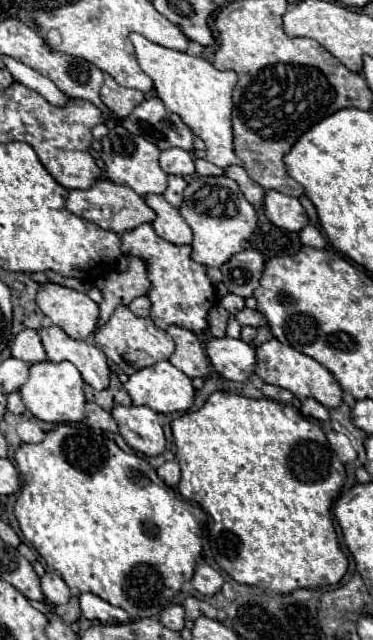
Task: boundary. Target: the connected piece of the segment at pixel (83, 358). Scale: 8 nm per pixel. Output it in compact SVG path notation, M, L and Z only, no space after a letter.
M59 326L39 330L39 336L51 362L63 362L63 360L73 362L81 372L83 380L91 384L95 390L103 390L109 386L107 356L101 348L85 340L69 338Z

